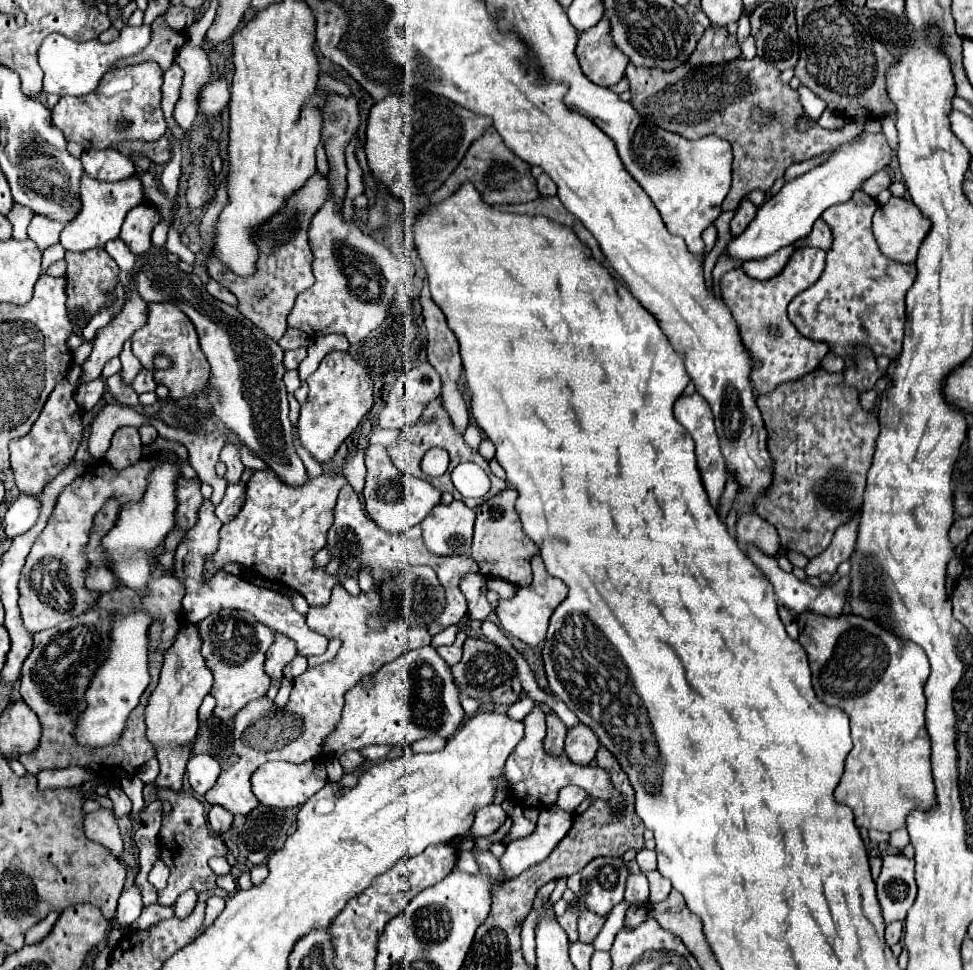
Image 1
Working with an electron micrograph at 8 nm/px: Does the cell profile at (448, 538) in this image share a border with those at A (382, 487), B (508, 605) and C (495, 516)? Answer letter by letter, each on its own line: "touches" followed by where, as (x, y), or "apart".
A: touches (429, 512)
B: apart
C: touches (472, 532)

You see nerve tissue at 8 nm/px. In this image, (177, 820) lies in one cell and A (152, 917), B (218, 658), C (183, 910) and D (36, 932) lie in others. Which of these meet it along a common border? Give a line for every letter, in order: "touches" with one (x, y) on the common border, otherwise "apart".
A: touches (164, 904)
B: apart
C: touches (183, 892)
D: apart

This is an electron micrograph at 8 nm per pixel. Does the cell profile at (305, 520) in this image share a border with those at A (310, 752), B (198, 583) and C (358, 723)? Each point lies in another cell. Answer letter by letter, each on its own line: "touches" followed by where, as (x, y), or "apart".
A: touches (329, 599)
B: touches (214, 552)
C: apart

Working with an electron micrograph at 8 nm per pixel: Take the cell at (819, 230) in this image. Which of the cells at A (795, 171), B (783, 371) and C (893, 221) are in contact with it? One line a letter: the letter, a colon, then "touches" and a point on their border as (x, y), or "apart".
A: apart
B: touches (813, 247)
C: apart

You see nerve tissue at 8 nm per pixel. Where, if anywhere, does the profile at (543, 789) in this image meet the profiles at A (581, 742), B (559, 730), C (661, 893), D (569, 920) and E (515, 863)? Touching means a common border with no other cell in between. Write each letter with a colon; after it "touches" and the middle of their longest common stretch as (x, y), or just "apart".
A: touches (575, 763)
B: touches (543, 739)
C: apart
D: apart
E: touches (547, 805)

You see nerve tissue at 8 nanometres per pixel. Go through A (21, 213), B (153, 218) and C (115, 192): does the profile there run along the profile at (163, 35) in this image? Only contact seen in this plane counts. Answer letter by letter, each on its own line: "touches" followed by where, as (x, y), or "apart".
A: apart
B: apart
C: apart

